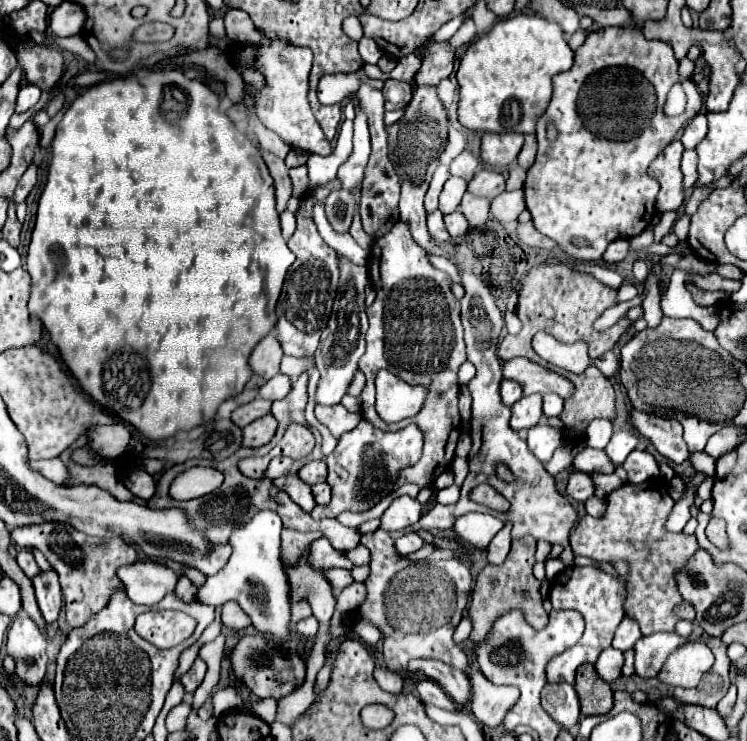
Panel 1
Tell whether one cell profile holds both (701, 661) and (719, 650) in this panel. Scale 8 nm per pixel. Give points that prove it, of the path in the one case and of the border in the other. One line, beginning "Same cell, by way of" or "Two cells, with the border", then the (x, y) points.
Two cells, with the border (671, 689), (675, 687), (695, 688), (702, 681), (703, 675), (712, 669), (715, 658), (712, 649), (707, 644)

